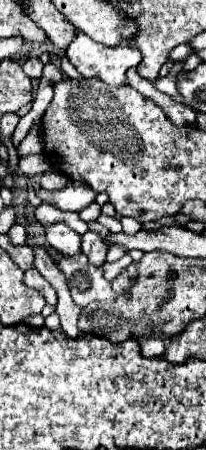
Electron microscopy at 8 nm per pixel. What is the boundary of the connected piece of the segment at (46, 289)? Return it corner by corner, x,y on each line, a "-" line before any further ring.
31,267
31,269
25,271
25,283
27,283
29,287
37,289
37,291
45,297
45,301
47,301
49,305
53,305
53,307
57,305
57,295
55,295
53,287
41,277
41,273
39,273
35,267

